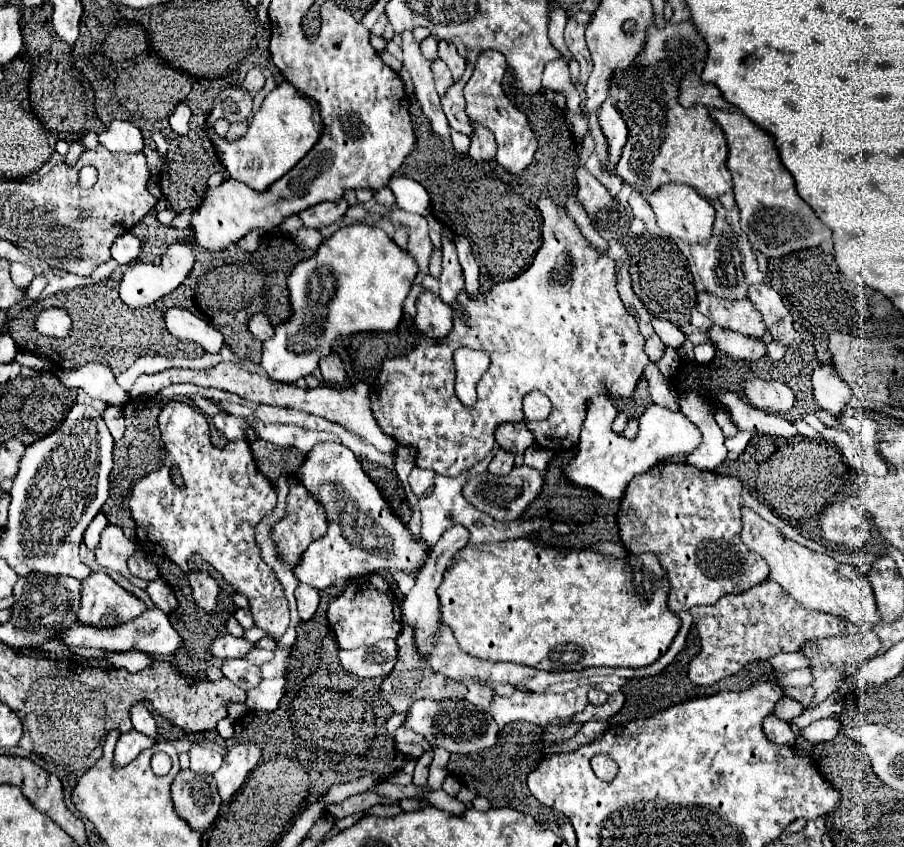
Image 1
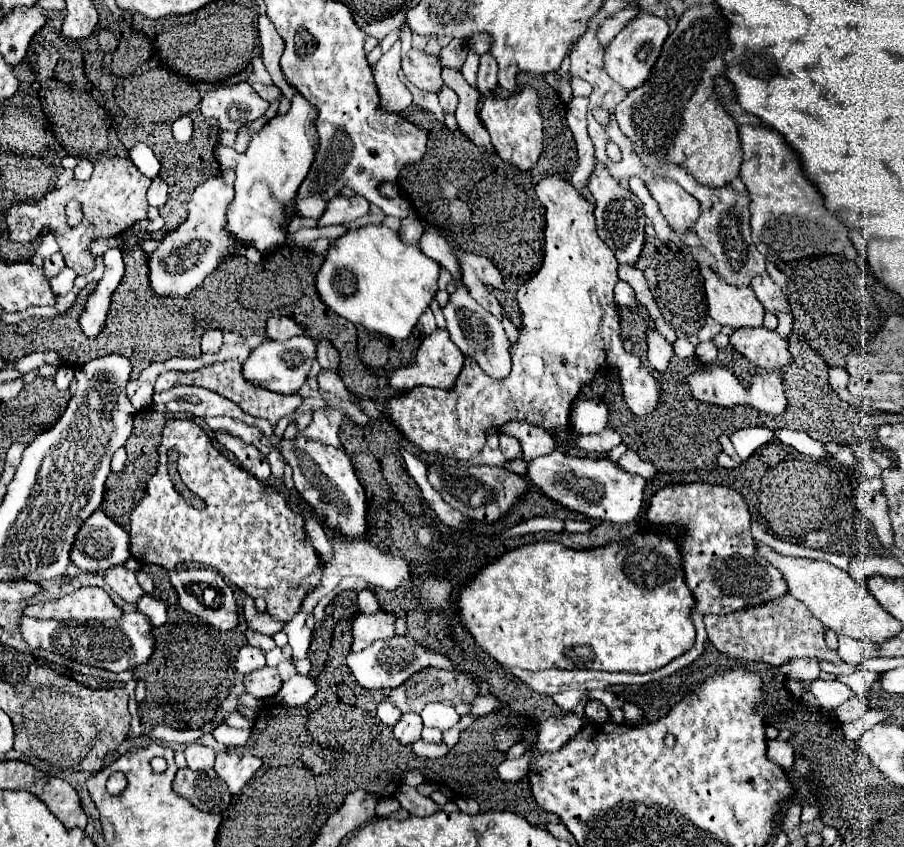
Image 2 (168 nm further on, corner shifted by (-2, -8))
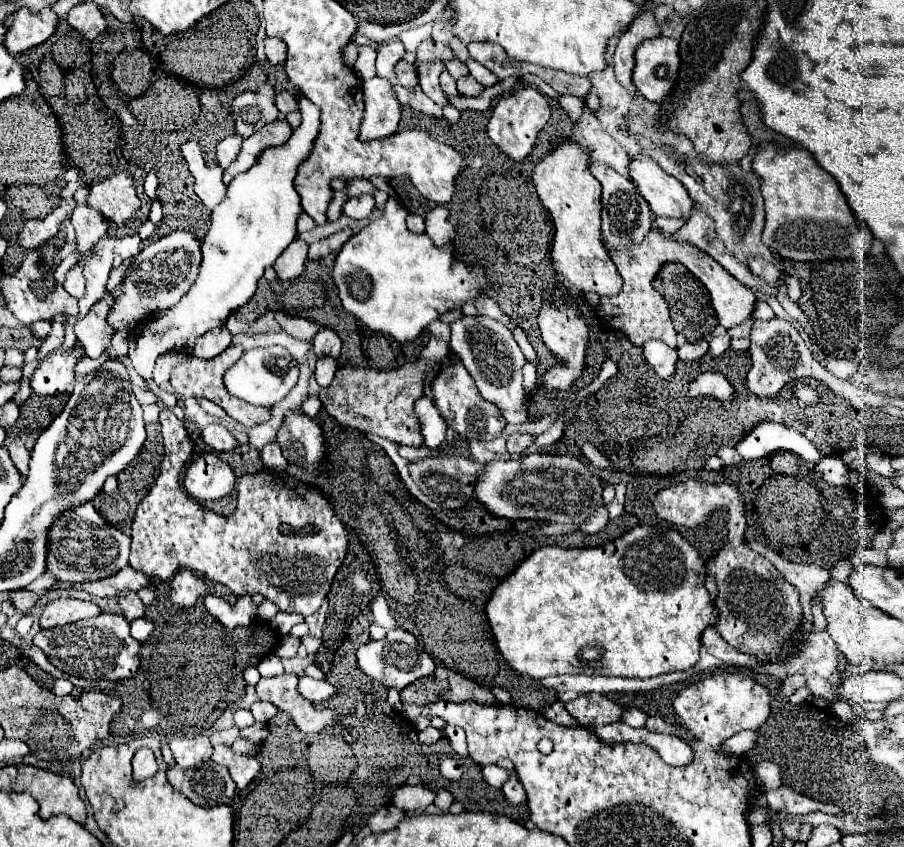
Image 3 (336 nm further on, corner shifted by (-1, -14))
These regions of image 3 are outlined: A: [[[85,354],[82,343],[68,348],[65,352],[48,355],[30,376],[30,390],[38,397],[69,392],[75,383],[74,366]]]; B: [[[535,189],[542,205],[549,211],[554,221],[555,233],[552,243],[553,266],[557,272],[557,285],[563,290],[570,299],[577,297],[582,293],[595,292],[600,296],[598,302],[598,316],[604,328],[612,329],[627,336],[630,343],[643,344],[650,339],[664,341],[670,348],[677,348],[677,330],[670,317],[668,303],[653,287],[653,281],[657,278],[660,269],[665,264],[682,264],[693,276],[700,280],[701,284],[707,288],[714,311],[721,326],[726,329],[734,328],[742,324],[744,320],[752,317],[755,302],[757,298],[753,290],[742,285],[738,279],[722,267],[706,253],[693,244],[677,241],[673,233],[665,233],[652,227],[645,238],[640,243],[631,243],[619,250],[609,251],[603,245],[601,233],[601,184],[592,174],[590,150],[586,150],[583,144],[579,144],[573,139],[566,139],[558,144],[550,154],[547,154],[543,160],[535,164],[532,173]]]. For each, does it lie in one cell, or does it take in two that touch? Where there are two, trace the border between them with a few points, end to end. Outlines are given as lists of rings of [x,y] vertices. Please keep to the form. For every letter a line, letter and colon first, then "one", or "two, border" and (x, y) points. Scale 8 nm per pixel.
A: one
B: two, border (609, 251), (608, 255), (623, 281), (621, 289), (617, 293), (600, 297)

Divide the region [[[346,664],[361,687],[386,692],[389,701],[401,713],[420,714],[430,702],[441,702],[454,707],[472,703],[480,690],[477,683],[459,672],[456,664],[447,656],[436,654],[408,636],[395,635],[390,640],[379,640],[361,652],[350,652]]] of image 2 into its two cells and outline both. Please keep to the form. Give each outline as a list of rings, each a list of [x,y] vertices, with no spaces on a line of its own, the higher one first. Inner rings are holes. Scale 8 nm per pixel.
[[[396,635],[390,640],[379,640],[361,652],[350,652],[346,657],[346,664],[361,687],[367,690],[384,691],[387,694],[394,688],[398,688],[405,680],[410,679],[415,672],[422,671],[423,668],[435,667],[448,671],[459,671],[456,664],[453,664],[447,656],[436,654],[408,636]]]
[[[428,667],[415,672],[410,679],[405,680],[398,688],[388,692],[387,698],[394,706],[399,708],[401,713],[414,712],[420,714],[424,706],[430,702],[441,702],[454,707],[458,704],[472,703],[477,698],[479,690],[477,683],[472,678],[459,671]]]

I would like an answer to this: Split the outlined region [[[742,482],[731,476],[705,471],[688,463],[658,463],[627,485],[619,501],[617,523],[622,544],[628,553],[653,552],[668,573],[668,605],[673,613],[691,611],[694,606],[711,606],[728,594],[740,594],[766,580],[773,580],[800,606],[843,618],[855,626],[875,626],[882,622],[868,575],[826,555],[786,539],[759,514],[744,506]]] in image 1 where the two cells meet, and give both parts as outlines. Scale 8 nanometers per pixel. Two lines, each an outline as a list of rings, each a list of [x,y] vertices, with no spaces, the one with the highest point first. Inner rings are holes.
[[[658,463],[651,470],[640,474],[631,483],[627,485],[623,499],[619,501],[619,513],[617,514],[617,523],[619,526],[622,544],[628,553],[639,555],[641,553],[653,552],[657,556],[661,567],[668,573],[670,581],[670,593],[668,596],[668,605],[673,613],[682,611],[691,611],[694,606],[711,606],[728,594],[740,594],[749,591],[749,589],[758,584],[765,583],[769,578],[769,565],[766,560],[759,554],[752,552],[745,547],[741,541],[741,532],[743,528],[742,506],[744,504],[741,492],[744,488],[742,482],[731,476],[722,475],[714,471],[705,471],[690,466],[688,463]]]
[[[746,505],[742,506],[742,521],[741,541],[745,547],[766,560],[770,571],[768,580],[778,582],[800,606],[838,616],[855,626],[873,627],[882,622],[868,575],[826,553],[809,550],[786,539],[780,530]]]

